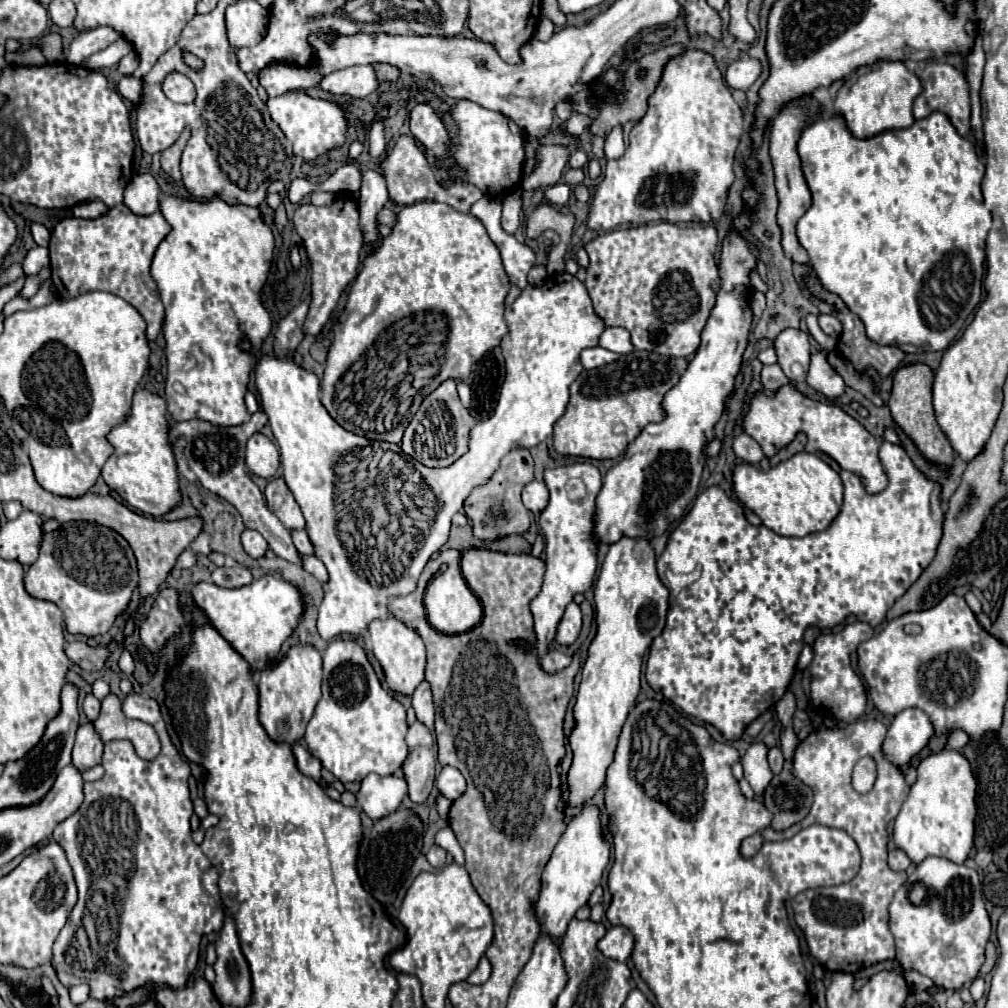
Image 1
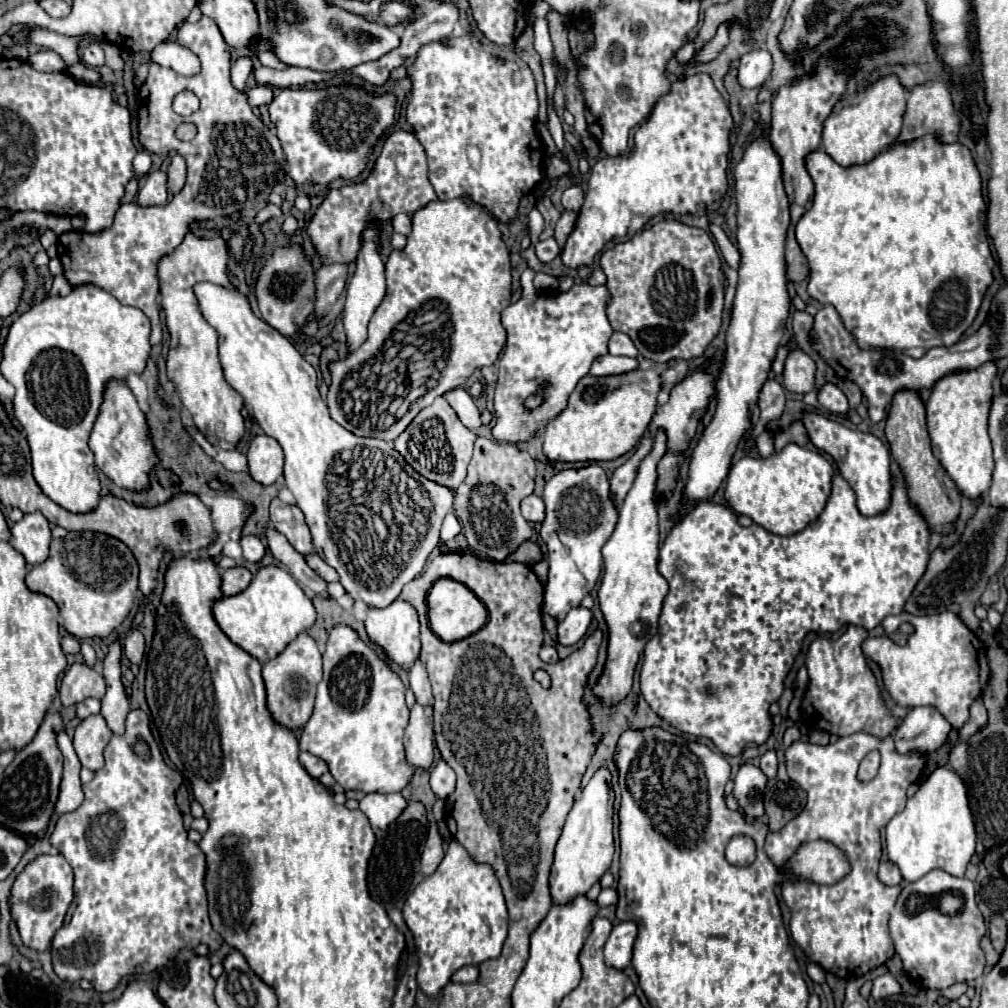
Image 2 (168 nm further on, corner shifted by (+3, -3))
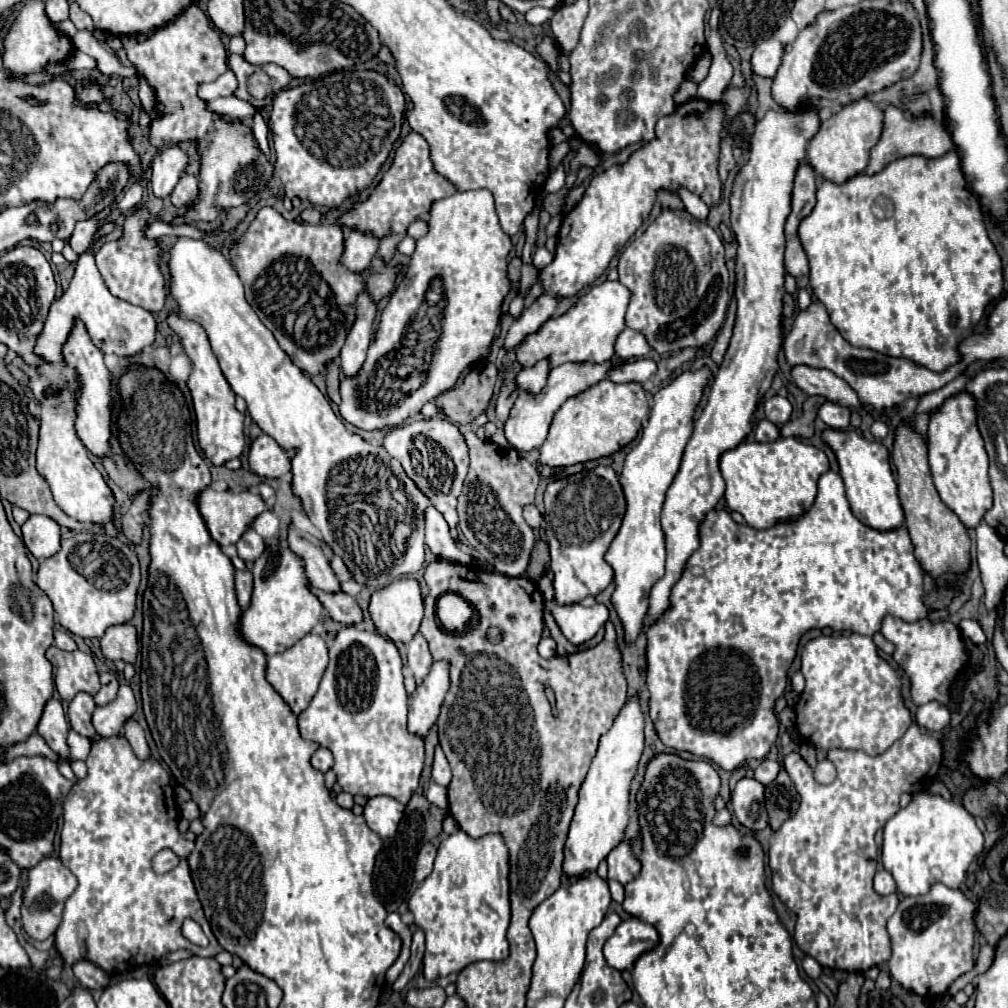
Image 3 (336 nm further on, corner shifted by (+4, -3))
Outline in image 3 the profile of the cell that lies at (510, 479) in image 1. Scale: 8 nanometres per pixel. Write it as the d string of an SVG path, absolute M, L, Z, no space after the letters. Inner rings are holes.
M472 430L462 432L462 436L470 450L470 466L462 496L458 498L460 530L496 572L510 578L524 576L536 538L522 518L522 508L534 502L534 492L540 482L538 470L510 446L502 448L496 442L478 440Z

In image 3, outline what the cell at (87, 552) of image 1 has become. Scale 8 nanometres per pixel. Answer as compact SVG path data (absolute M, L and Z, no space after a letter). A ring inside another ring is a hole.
M80 532L62 540L58 554L40 562L36 584L48 594L58 622L80 638L100 638L108 626L130 622L140 584L140 568L134 550L118 538Z

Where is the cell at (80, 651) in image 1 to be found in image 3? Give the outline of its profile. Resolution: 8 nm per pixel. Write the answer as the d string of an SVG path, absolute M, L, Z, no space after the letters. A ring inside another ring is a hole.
M56 630L54 632L54 644L60 650L76 650L76 642L72 640L70 632L66 632L66 630Z

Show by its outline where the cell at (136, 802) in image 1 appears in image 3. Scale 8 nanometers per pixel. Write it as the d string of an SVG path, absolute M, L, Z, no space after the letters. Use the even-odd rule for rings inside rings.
M124 736L94 740L86 766L88 776L78 780L64 800L64 826L60 834L60 860L78 878L78 888L66 901L62 920L55 933L56 948L64 962L74 964L86 958L102 970L114 972L118 964L150 964L182 948L201 957L220 954L222 946L214 938L211 926L204 918L202 904L190 878L186 856L194 850L194 842L184 840L178 832L174 785L168 772L154 758L138 760ZM164 848L170 848L180 858L180 864L166 874L154 874L152 858ZM184 918L192 918L200 924L210 940L208 948L194 946L182 936L180 926Z

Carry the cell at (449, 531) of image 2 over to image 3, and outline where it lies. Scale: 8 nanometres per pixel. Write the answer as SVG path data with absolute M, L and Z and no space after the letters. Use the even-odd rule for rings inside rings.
M428 506L424 512L424 518L426 518L426 546L432 550L432 554L436 558L444 558L444 560L450 560L462 566L470 566L472 556L468 556L454 544L454 540L450 538L448 524L446 520L442 520L442 514L434 506Z

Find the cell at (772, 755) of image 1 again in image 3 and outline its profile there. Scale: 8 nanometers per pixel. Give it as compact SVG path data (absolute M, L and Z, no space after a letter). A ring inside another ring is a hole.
M762 760L756 770L754 770L754 778L760 782L760 784L770 784L776 776L778 776L778 770L780 770L780 764L774 762L774 760Z

